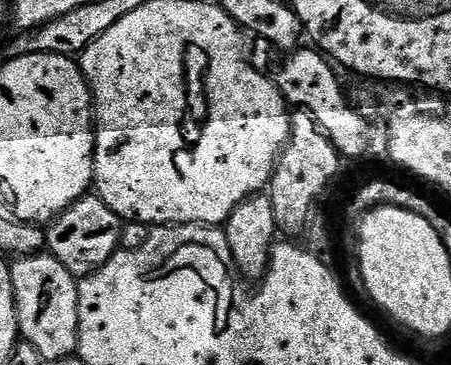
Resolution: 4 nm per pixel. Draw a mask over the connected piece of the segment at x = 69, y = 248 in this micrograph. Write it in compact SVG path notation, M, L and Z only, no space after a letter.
M96 194L81 196L46 228L46 248L76 278L90 276L104 267L122 243L122 217L116 215Z

